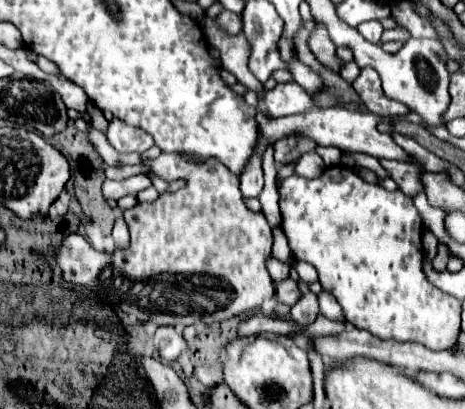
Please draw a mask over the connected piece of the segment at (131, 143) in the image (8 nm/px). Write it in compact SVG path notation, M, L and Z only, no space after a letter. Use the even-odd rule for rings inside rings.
M114 119L108 125L106 137L116 151L146 151L154 145L152 135L148 135L146 131L140 131L132 125L126 125L120 119Z

